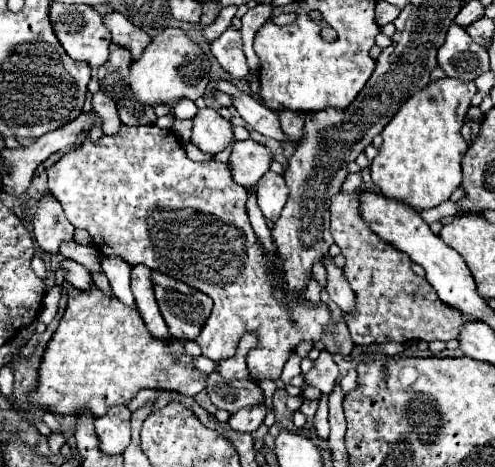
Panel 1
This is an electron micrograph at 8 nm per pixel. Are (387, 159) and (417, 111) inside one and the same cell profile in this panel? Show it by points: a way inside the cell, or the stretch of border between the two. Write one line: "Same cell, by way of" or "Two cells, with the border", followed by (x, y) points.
Same cell, by way of (405, 138)

